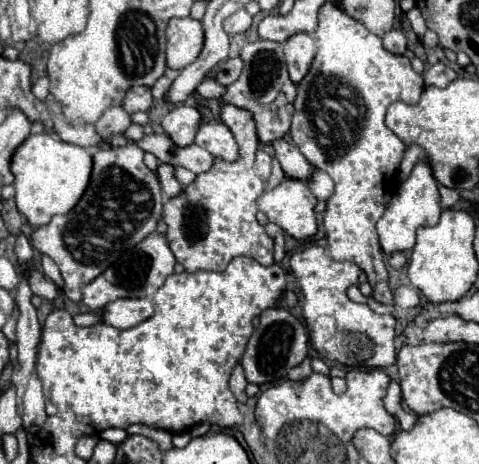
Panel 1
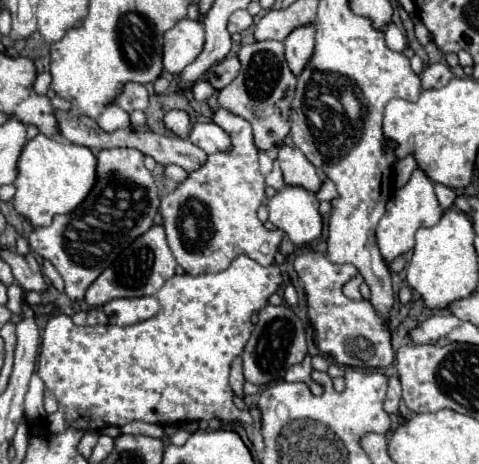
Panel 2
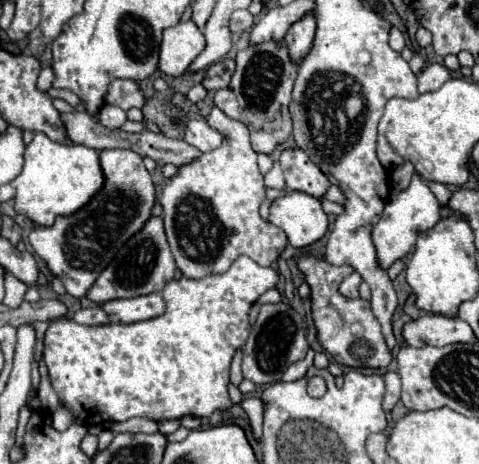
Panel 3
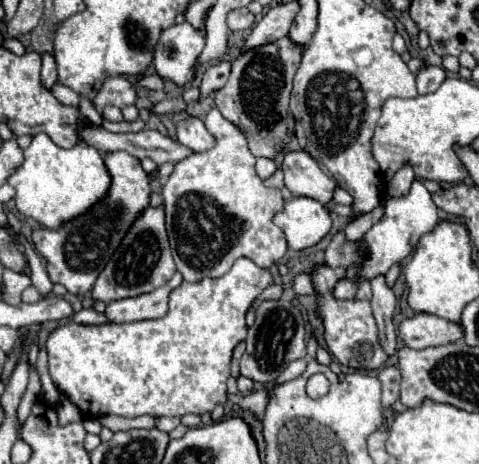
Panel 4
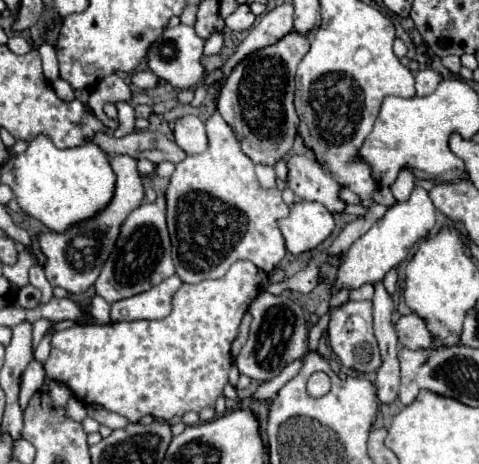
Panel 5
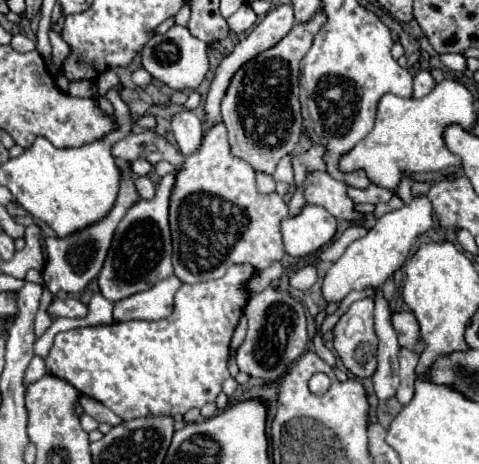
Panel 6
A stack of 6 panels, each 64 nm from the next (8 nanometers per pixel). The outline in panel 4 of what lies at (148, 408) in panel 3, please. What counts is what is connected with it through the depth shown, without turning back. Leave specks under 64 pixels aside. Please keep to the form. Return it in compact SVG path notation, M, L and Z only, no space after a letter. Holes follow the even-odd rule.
M238 258L232 266L232 270L228 274L224 274L222 278L204 278L200 282L182 282L174 292L172 292L172 298L170 298L170 310L164 318L158 318L158 320L140 320L140 322L128 322L128 324L114 324L114 322L106 322L106 324L100 324L100 326L84 326L84 324L74 324L74 322L68 322L64 326L60 326L58 330L54 330L50 336L48 336L48 342L46 342L46 348L48 348L48 368L50 368L50 376L52 376L52 382L56 384L56 388L66 394L66 398L70 398L78 408L80 412L84 414L84 418L98 418L102 414L118 414L118 416L128 416L128 418L134 418L134 416L184 416L188 412L192 414L204 414L204 412L212 412L212 408L216 404L224 404L226 402L226 380L230 378L230 360L232 360L232 350L234 346L246 338L246 322L244 322L244 316L248 312L248 308L252 306L252 302L258 298L258 294L270 286L274 282L270 270L264 270L260 266L256 266L252 260L248 258Z

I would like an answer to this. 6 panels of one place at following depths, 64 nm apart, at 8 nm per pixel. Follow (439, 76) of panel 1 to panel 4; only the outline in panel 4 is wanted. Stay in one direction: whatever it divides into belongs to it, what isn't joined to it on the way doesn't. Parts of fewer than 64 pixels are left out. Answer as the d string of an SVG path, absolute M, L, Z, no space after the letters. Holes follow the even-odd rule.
M426 66L426 68L422 68L416 74L418 94L430 94L430 92L434 92L444 80L446 80L444 68L438 68L438 66Z

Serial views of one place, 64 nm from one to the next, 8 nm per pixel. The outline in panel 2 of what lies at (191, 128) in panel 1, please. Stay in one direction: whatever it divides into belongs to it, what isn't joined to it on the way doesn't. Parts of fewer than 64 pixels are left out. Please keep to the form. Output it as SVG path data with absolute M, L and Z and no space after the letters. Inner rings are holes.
M172 110L172 112L168 112L168 114L164 116L164 124L166 124L168 130L176 132L180 138L186 138L188 132L190 132L190 128L192 128L188 114L182 112L182 110Z

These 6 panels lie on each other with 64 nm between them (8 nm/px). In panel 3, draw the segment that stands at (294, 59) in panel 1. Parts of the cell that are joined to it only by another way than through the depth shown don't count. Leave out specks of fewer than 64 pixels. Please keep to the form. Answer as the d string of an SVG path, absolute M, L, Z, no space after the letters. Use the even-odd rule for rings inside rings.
M308 10L298 22L294 22L286 34L286 44L290 50L290 58L294 62L300 62L304 58L304 54L308 54L312 40L314 40L314 32L316 32L316 18L314 18L314 10Z

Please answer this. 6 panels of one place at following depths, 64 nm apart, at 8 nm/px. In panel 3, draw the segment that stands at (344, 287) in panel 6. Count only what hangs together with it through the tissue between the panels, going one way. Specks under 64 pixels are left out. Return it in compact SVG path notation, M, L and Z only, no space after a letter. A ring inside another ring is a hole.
M414 174L408 190L392 195L386 200L384 214L372 228L372 242L376 248L380 268L388 270L396 260L404 258L414 248L416 236L436 226L438 220L440 220L440 202L430 192L430 188L420 180L420 176Z

